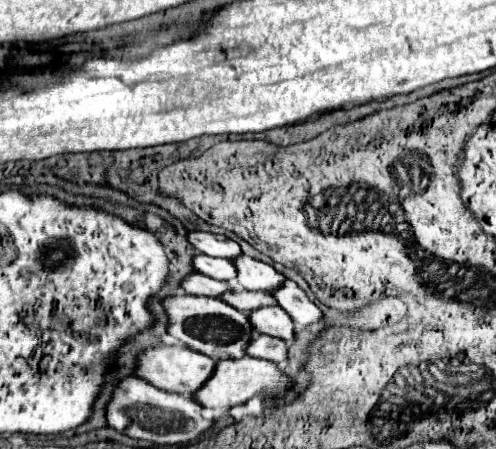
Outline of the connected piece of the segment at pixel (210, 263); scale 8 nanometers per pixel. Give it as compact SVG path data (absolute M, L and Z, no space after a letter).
M200 254L194 258L194 270L200 274L206 274L206 276L212 276L216 280L226 280L226 282L232 282L238 276L236 264L232 260L212 258L206 254Z

